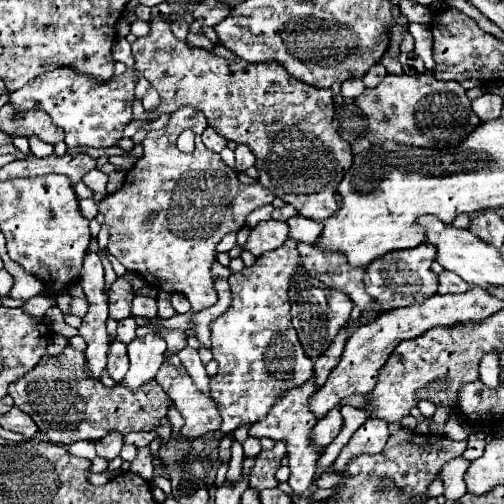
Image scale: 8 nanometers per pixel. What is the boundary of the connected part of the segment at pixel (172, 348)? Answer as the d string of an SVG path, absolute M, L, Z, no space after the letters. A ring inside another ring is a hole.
M162 329L162 337L164 337L164 341L168 343L166 359L186 347L186 333L180 331L180 329Z

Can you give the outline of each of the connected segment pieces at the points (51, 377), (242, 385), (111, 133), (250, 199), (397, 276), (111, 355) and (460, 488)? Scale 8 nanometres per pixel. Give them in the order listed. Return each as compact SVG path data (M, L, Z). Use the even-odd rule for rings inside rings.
M68 345L60 355L44 357L26 377L10 385L8 395L14 399L14 405L34 419L46 441L72 445L82 439L98 441L110 431L126 435L130 431L152 431L158 427L170 399L156 381L148 381L138 391L130 391L124 385L108 389L96 377L90 377L84 365L86 359L82 353Z
M286 241L284 245L270 251L268 255L258 257L252 267L246 267L244 271L234 273L228 279L234 301L226 309L226 313L222 313L216 321L210 323L210 331L212 331L210 349L212 349L214 361L218 363L218 373L210 377L210 395L218 405L218 411L222 417L220 431L224 435L232 433L240 425L260 421L270 411L270 407L278 401L278 397L282 397L282 393L286 393L288 389L300 387L314 375L314 365L304 355L296 329L290 323L288 285L290 285L290 277L296 273L296 265L298 265L298 243Z
M60 67L36 77L32 83L10 95L12 107L22 113L28 109L42 109L50 113L52 121L66 131L66 145L86 145L86 147L112 147L122 139L124 127L132 121L132 101L134 101L134 69L108 83L98 83L80 75L70 67Z
M182 107L174 111L166 127L146 133L142 141L144 155L128 171L122 189L98 201L110 231L108 253L128 271L140 275L150 287L182 293L190 301L192 311L208 309L218 301L210 275L218 241L226 233L240 231L248 213L274 199L270 189L260 183L242 185L236 171L224 165L218 153L210 153L204 147L200 135L206 127L208 123L200 109ZM184 129L196 133L196 149L190 155L176 147L176 139Z
M426 243L414 249L402 249L402 253L386 253L386 257L378 257L378 261L372 261L366 267L364 273L366 293L370 293L374 301L378 301L378 309L388 309L388 311L426 301L426 297L438 293L438 275L430 269L434 257L436 257L434 245Z
M114 341L108 349L108 365L106 365L106 371L108 375L120 383L122 377L126 375L126 369L128 369L128 357L126 357L126 345L120 343L120 341Z
M464 457L452 459L446 465L442 465L442 469L438 473L438 479L444 485L444 497L446 499L456 501L468 491L466 483L464 483L464 473L466 473L468 465L470 465L470 461L466 461Z

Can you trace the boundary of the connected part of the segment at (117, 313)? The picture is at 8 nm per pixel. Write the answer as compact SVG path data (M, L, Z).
M118 277L110 289L108 289L108 297L110 297L110 317L114 319L124 319L130 315L130 305L132 305L132 299L134 299L134 289L132 285L124 279L124 277Z

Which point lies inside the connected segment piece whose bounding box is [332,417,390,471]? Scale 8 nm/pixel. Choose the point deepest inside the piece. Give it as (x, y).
(372, 436)

